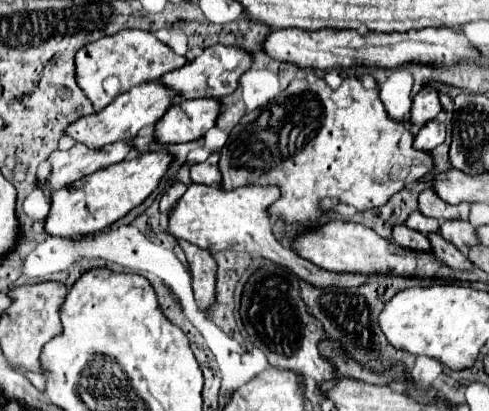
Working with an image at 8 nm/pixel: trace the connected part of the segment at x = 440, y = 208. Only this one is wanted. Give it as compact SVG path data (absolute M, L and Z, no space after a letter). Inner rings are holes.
M425 189L419 195L419 211L429 217L435 217L439 221L445 221L445 219L463 219L465 221L465 219L469 219L469 209L471 209L469 203L449 205L445 201L441 201L441 197L437 197L437 193L433 193L433 189Z

